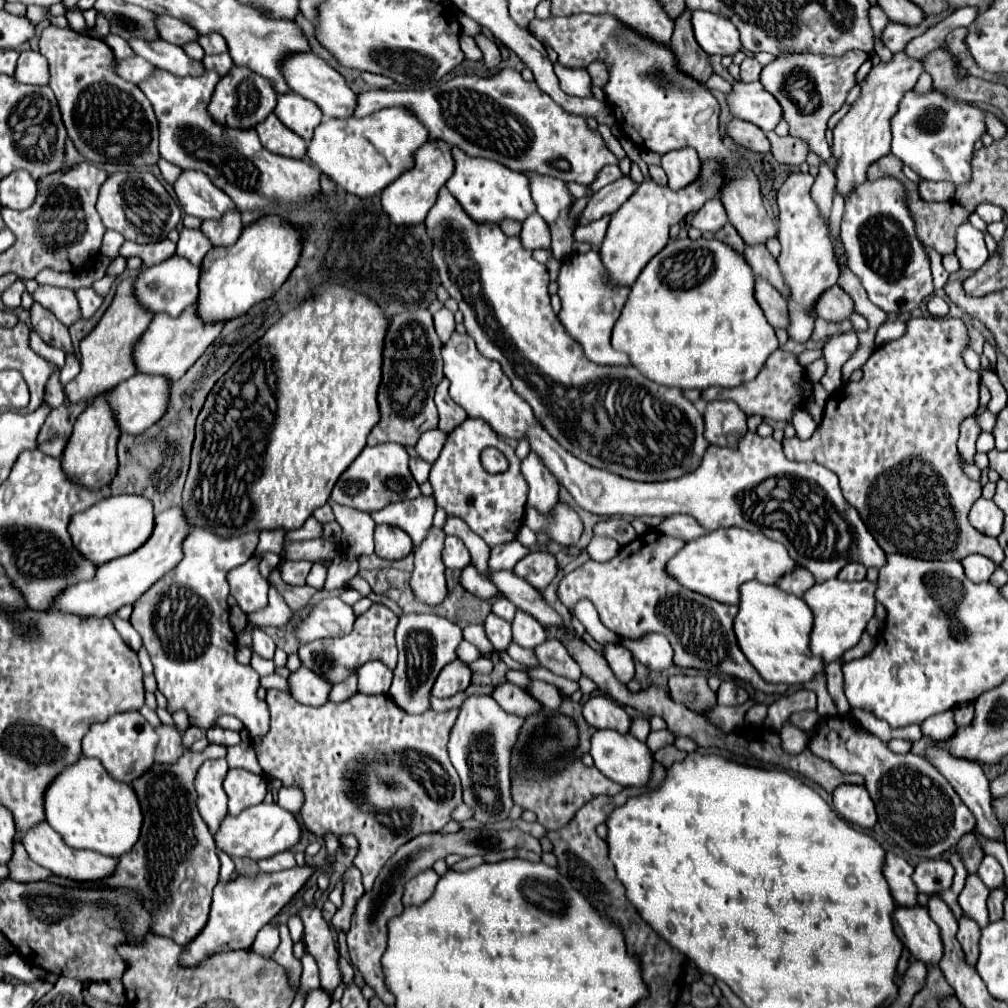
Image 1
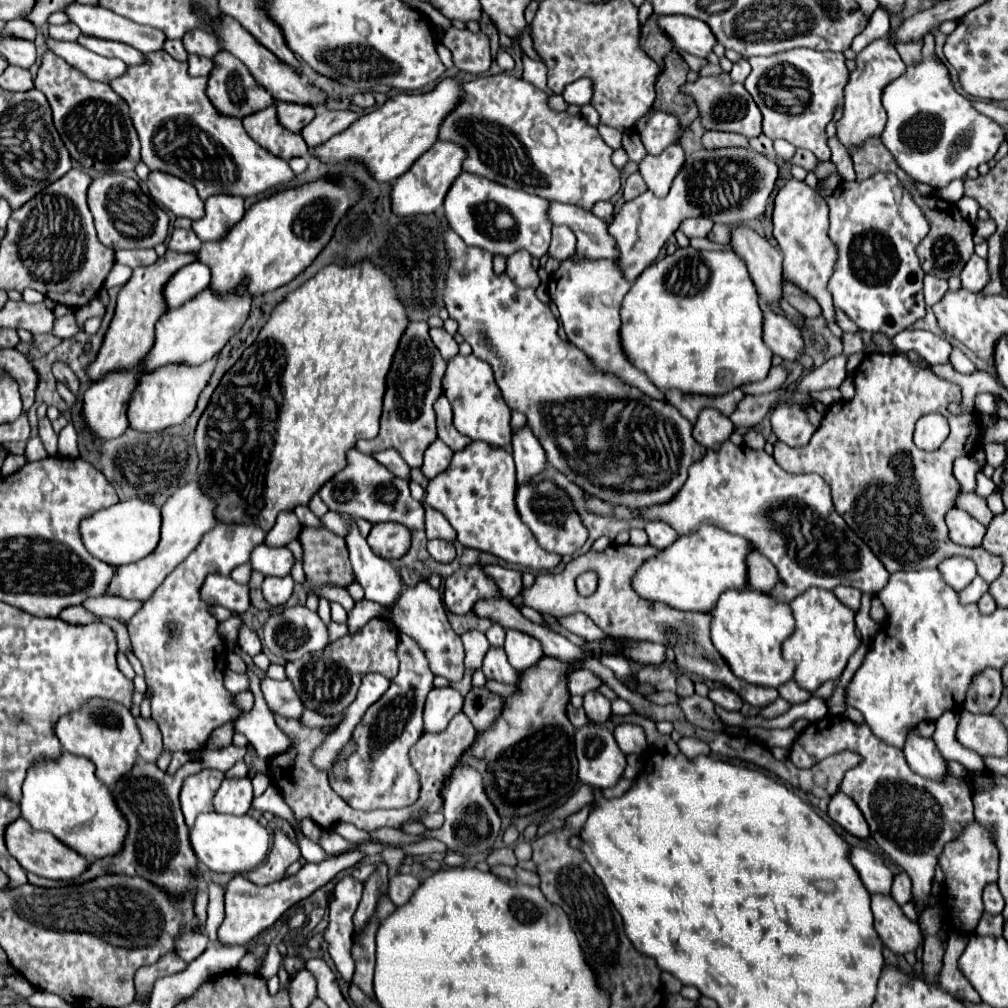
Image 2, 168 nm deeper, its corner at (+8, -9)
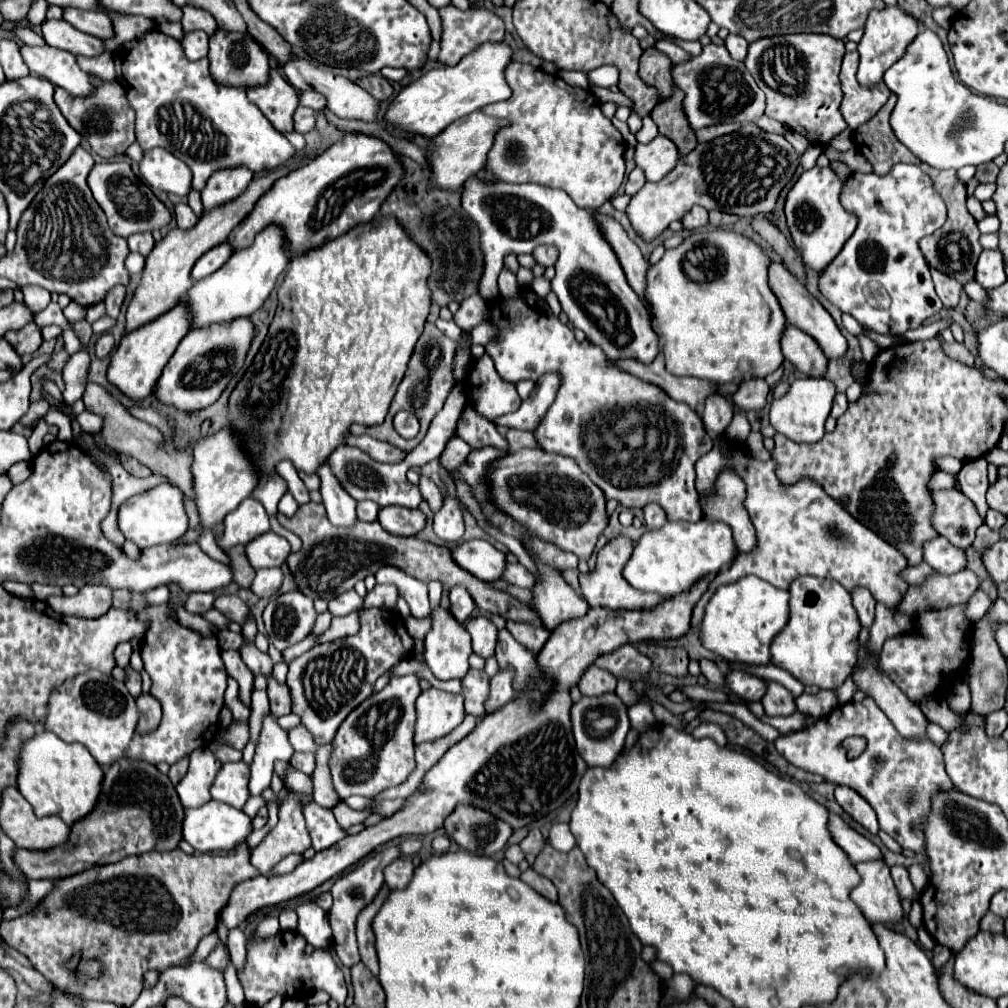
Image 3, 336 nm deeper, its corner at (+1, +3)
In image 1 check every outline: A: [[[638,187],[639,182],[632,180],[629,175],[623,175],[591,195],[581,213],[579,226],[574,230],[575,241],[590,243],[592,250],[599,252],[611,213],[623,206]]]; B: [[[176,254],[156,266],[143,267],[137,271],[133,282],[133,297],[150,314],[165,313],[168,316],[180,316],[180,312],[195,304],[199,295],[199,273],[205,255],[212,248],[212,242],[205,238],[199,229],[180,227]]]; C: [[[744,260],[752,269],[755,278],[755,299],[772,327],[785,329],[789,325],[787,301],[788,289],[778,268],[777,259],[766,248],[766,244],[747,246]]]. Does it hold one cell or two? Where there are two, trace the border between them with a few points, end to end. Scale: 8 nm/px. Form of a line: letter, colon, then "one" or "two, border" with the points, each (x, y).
A: two, border (609, 215), (602, 215), (590, 223), (579, 225)
B: two, border (176, 254), (187, 260), (198, 266)
C: two, border (756, 277), (762, 277), (768, 281), (784, 296)

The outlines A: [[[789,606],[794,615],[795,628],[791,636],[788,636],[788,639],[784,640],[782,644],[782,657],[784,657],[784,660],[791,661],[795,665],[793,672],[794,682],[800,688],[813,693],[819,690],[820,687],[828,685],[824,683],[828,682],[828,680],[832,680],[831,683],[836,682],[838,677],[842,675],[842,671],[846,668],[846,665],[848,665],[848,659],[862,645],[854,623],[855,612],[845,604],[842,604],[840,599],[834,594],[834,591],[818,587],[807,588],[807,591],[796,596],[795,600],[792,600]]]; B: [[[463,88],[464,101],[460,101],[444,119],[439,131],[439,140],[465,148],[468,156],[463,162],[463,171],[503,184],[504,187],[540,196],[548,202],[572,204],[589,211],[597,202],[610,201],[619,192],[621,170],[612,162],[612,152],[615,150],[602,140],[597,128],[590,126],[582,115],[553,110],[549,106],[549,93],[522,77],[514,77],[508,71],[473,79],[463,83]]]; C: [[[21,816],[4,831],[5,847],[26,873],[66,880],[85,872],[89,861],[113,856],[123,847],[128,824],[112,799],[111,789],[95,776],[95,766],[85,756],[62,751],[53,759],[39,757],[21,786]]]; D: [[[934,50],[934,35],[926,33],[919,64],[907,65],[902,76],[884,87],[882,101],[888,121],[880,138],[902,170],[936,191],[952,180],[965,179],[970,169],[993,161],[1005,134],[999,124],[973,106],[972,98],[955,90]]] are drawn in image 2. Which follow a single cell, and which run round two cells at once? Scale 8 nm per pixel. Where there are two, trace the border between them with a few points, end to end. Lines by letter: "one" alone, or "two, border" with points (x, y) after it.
A: one
B: one
C: two, border (21, 816), (34, 829), (50, 832), (61, 842), (75, 849), (88, 861)
D: one

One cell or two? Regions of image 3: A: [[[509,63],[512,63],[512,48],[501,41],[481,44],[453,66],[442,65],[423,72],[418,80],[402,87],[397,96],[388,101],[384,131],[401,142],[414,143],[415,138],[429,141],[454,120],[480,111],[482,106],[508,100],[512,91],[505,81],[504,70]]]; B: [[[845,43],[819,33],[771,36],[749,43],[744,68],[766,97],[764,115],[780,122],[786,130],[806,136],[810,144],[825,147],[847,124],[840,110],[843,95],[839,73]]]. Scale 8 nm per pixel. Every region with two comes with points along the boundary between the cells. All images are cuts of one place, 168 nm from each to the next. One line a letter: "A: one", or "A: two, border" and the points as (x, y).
A: one
B: one

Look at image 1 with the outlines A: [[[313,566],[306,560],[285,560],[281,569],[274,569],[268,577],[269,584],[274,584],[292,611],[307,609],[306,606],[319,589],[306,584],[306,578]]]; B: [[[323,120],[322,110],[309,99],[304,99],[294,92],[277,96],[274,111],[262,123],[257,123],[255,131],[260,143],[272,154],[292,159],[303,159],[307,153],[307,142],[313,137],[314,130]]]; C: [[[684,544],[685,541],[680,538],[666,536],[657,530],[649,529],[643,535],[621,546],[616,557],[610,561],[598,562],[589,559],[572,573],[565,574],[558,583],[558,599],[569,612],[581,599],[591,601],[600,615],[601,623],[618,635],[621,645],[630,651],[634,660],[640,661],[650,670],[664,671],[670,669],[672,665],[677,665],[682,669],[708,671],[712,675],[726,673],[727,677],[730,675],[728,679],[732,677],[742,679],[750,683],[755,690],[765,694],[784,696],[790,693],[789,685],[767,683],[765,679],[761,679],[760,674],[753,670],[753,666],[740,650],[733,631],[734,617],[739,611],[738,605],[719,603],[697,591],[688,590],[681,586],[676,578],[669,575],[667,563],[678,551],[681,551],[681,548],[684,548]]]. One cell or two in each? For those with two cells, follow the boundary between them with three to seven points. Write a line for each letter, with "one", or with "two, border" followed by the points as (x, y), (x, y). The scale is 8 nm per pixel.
A: two, border (280, 569), (280, 577), (290, 585), (305, 584)
B: two, border (273, 112), (280, 121), (306, 142)
C: two, border (621, 640), (636, 638), (649, 631), (659, 632), (668, 641), (672, 649), (673, 664)

